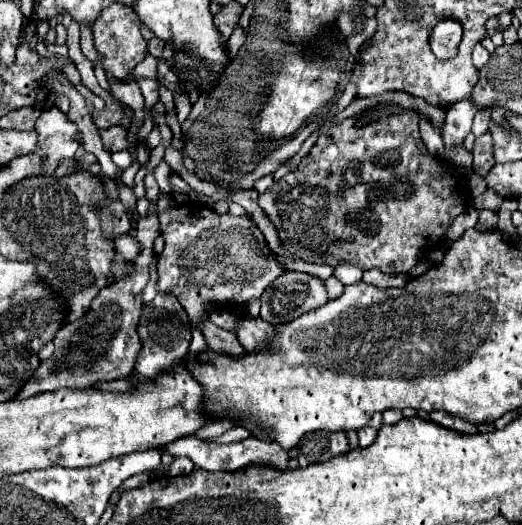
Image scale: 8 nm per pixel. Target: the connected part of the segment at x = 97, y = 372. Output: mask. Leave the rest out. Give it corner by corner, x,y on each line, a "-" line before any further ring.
156,216
136,220
136,238
142,244
138,258
146,258
146,266
134,276
130,292
124,292
118,284
110,284
100,290
96,300
92,300
90,310
76,322
60,328
56,332
56,358
40,362
40,368
20,390
16,398
30,398
42,392
58,388
88,388
96,380
118,380
128,378
134,370
136,358
140,354
140,336
136,332
140,312
142,312
142,290
150,280
150,262
154,260
152,242
160,234
160,224

